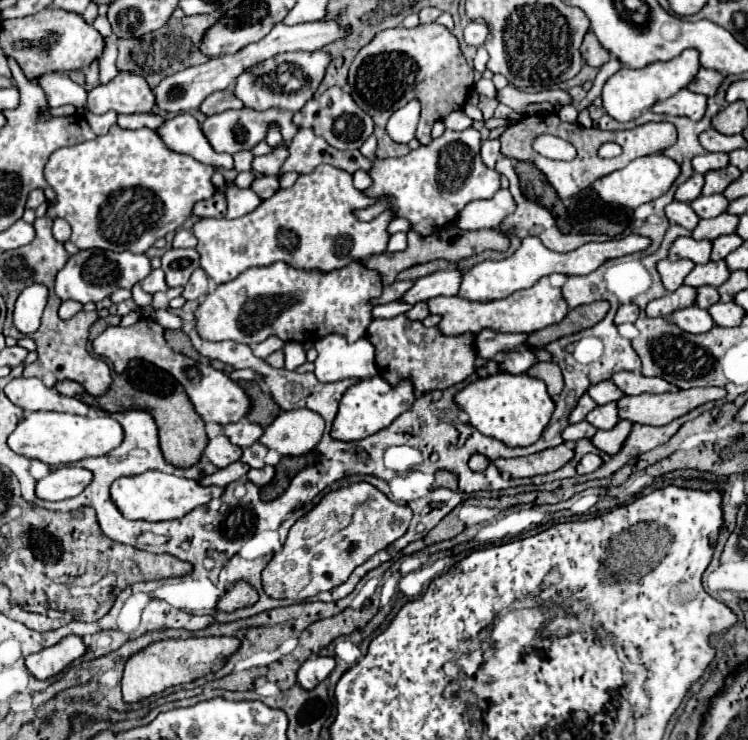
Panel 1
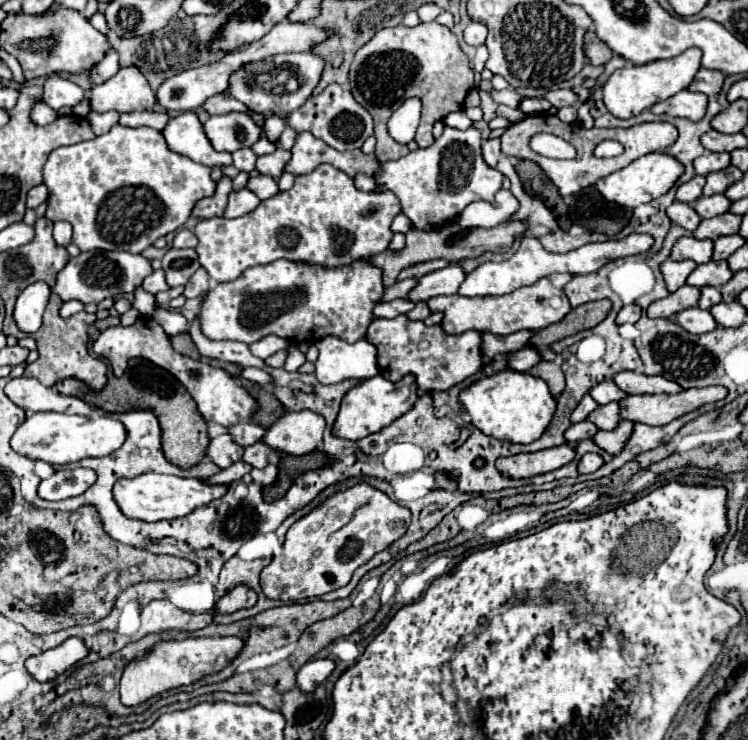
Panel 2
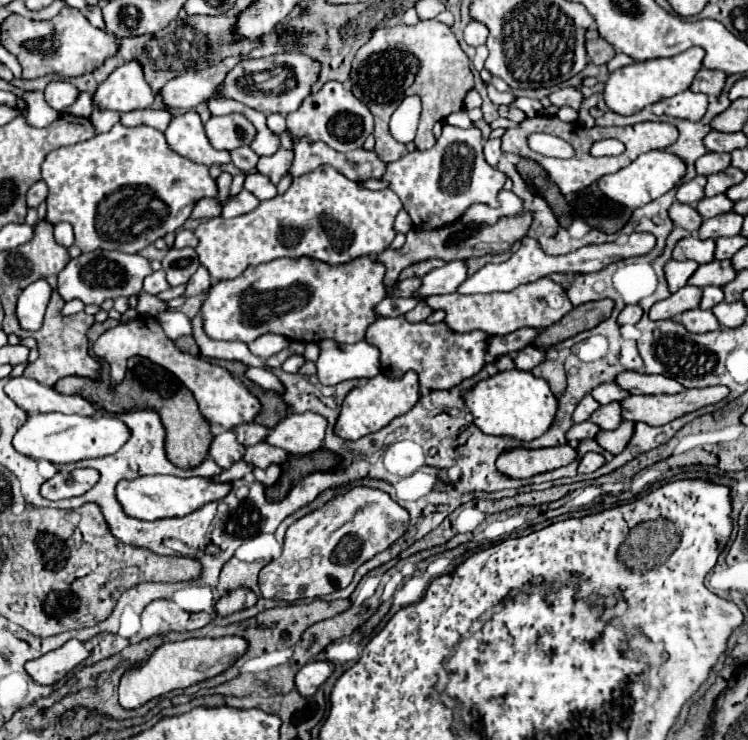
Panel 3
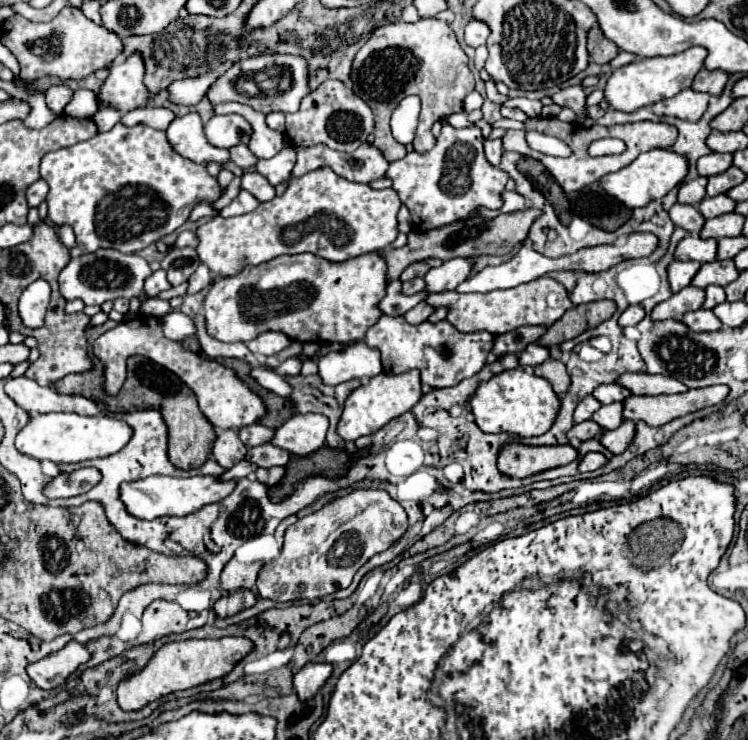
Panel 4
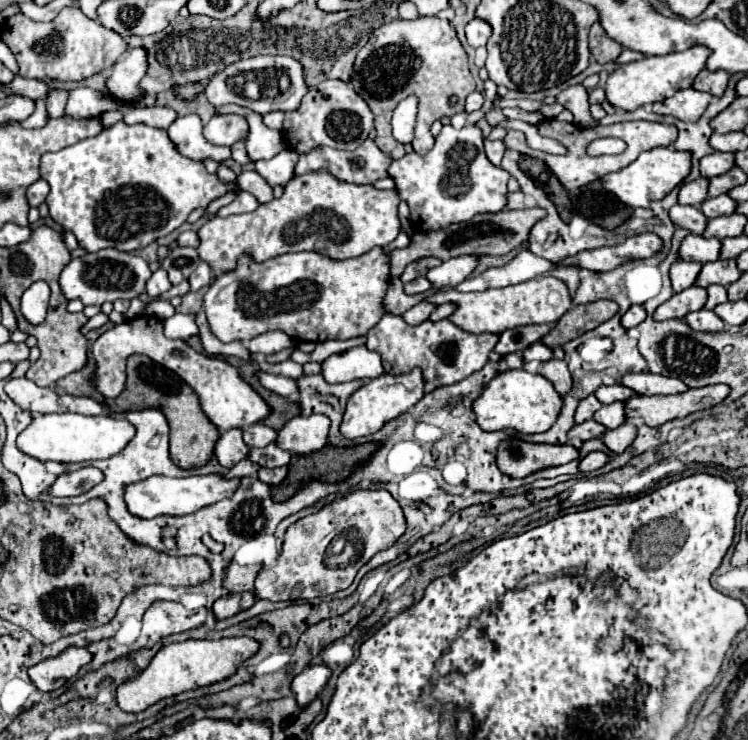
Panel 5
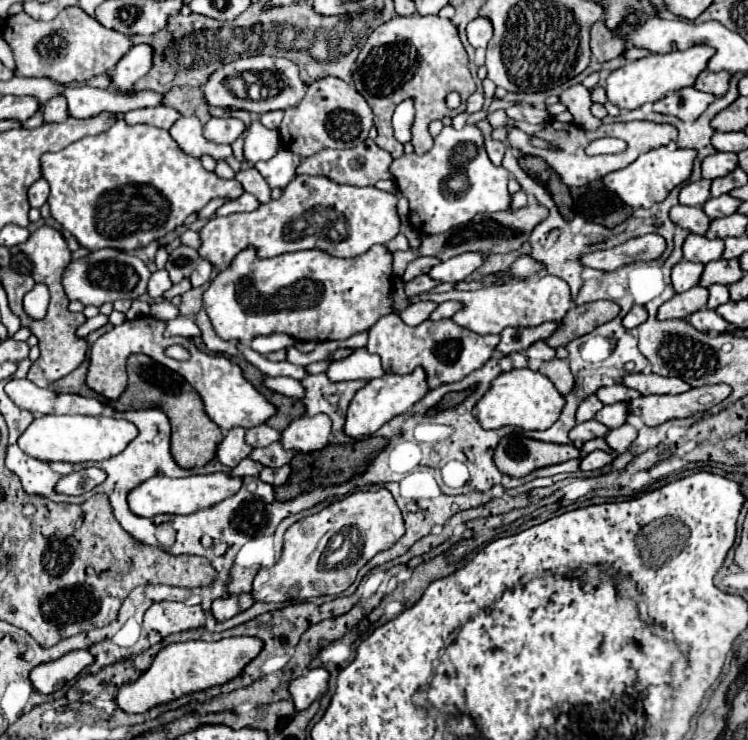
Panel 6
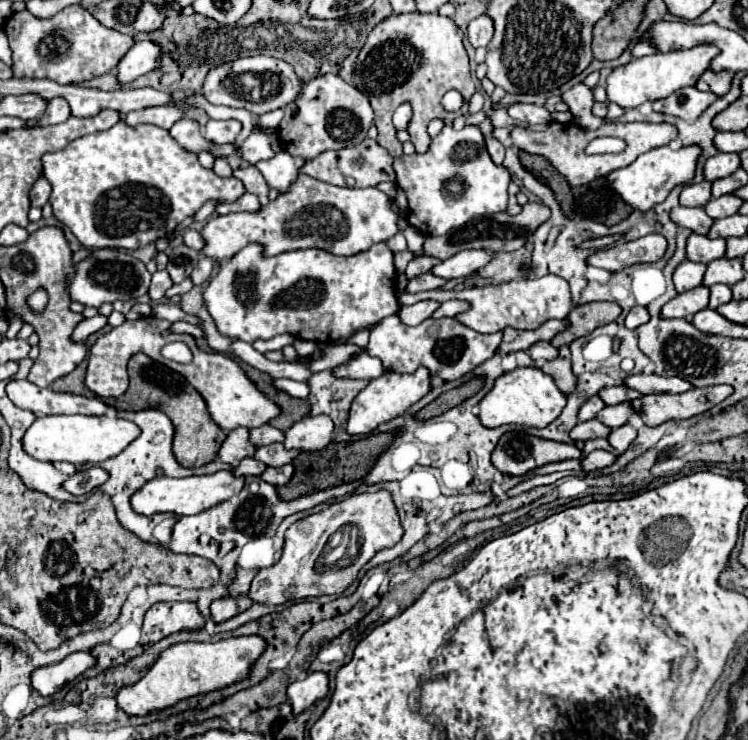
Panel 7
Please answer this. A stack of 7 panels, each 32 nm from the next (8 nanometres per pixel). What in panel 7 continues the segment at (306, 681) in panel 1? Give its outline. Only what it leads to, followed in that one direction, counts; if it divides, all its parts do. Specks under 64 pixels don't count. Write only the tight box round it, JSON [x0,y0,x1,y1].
[288,672,328,714]

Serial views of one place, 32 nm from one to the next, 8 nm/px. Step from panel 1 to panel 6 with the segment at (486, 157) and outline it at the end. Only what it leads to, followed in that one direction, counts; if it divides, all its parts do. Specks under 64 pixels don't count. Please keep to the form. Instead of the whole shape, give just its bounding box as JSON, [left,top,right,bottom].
[486,138,506,166]

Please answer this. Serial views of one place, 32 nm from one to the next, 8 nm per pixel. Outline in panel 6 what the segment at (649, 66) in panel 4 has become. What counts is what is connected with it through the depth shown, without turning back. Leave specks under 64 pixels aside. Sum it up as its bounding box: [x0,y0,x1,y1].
[606,44,714,110]

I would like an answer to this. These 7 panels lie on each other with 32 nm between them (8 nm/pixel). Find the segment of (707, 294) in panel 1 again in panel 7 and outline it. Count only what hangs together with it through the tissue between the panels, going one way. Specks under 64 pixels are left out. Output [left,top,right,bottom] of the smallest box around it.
[708,284,732,308]

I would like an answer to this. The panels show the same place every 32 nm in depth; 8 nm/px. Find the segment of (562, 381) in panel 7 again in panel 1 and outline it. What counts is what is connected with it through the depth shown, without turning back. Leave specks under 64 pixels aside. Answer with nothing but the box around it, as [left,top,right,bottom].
[526,362,564,398]

